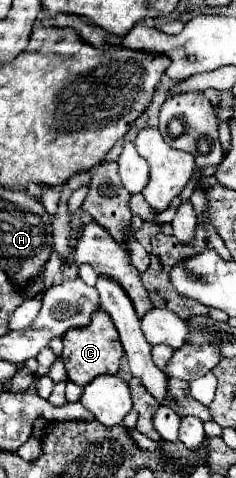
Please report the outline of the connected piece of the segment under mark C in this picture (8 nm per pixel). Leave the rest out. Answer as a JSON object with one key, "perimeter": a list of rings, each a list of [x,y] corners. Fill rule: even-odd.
{"perimeter":[[[97,310],[93,314],[93,320],[89,326],[85,328],[75,328],[75,330],[69,330],[65,336],[63,336],[63,364],[65,364],[65,370],[67,370],[67,376],[71,382],[79,384],[79,386],[85,386],[89,384],[95,376],[101,376],[101,374],[117,374],[119,370],[119,362],[123,358],[123,344],[119,340],[119,334],[117,334],[117,328],[111,320],[111,316],[103,310]]]}

